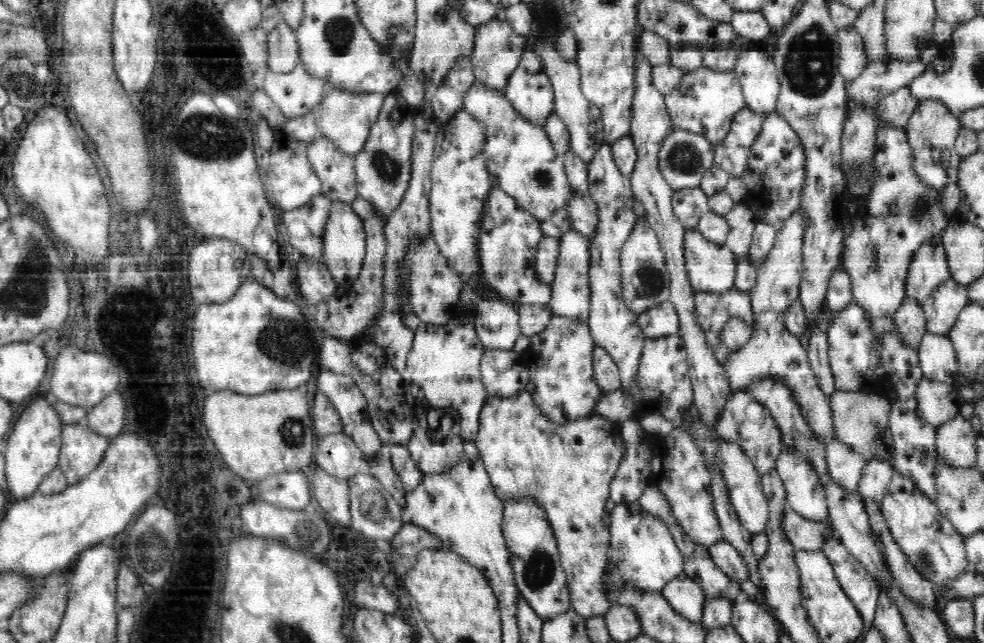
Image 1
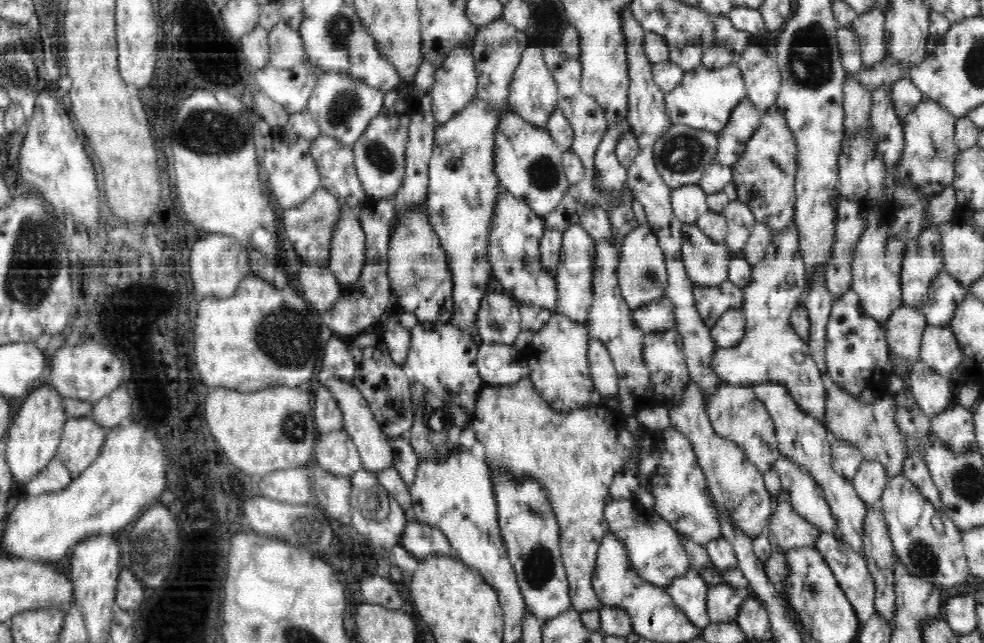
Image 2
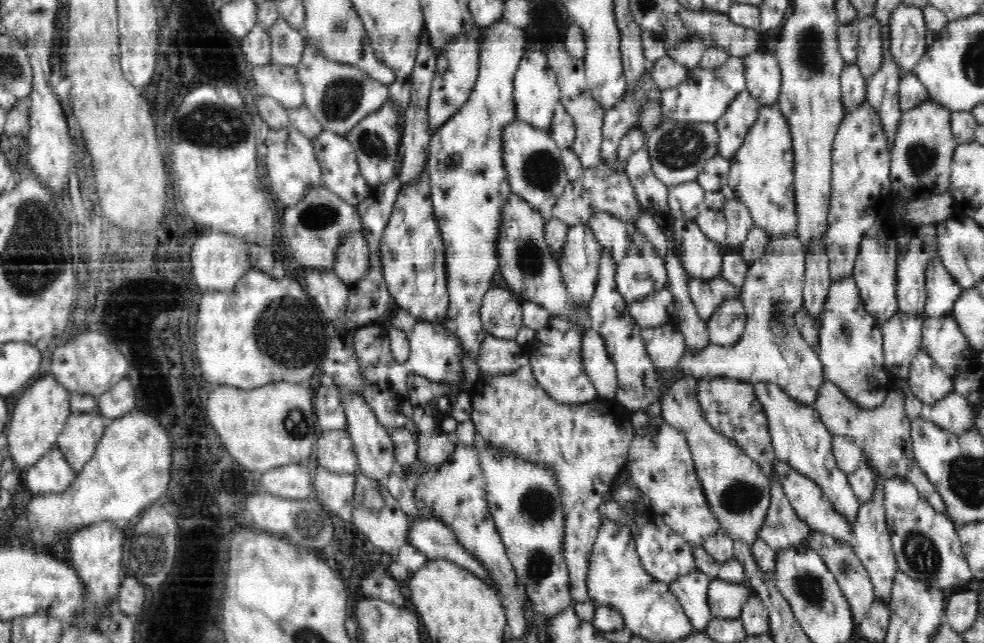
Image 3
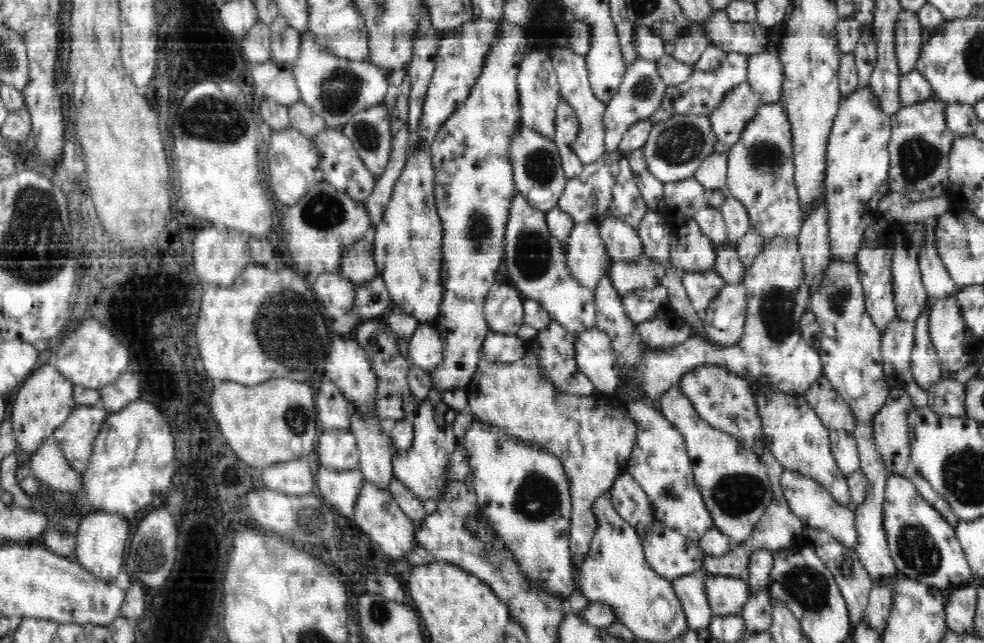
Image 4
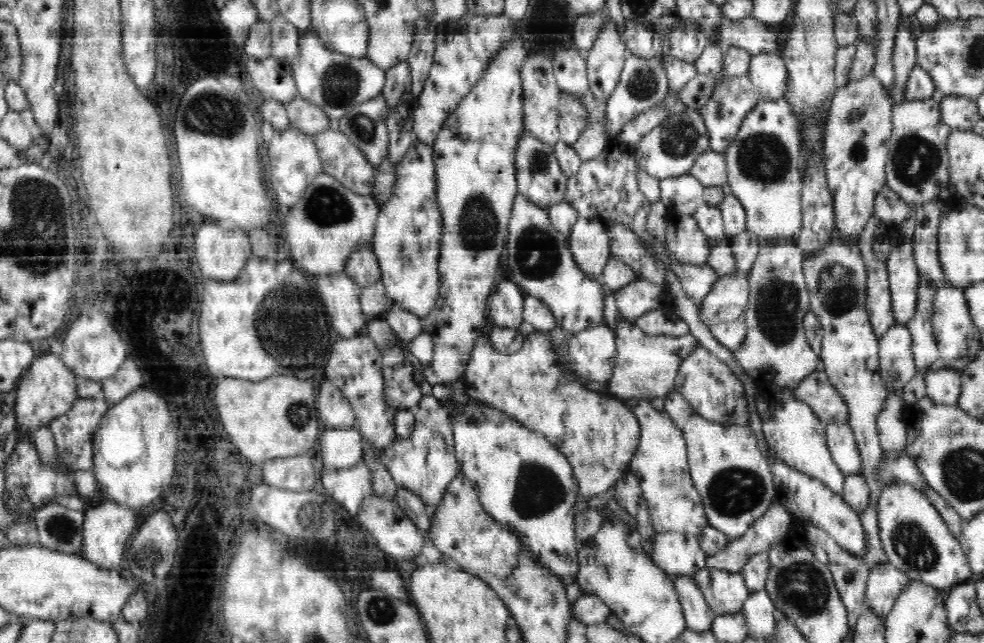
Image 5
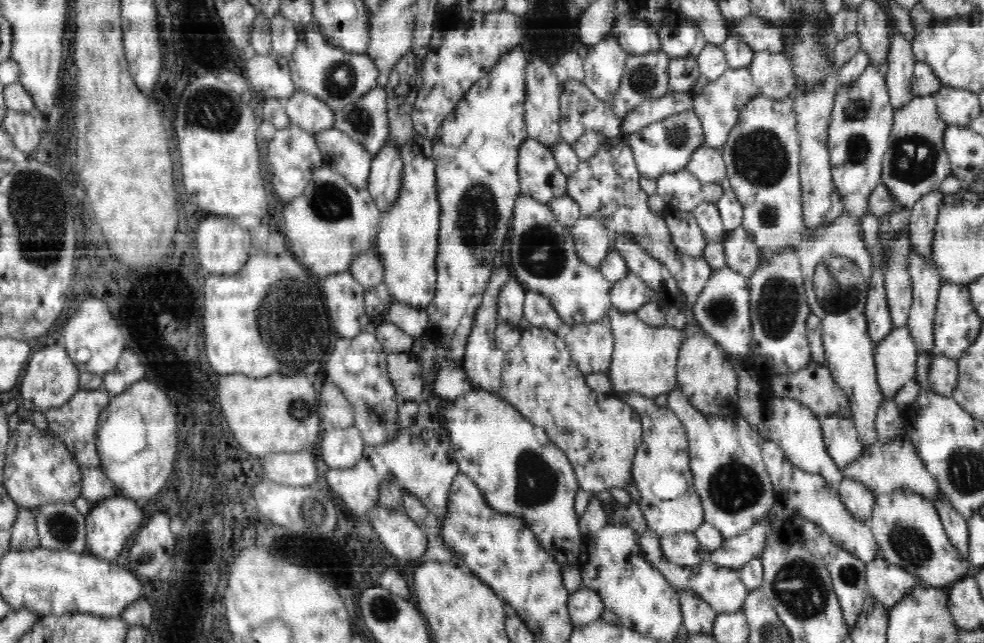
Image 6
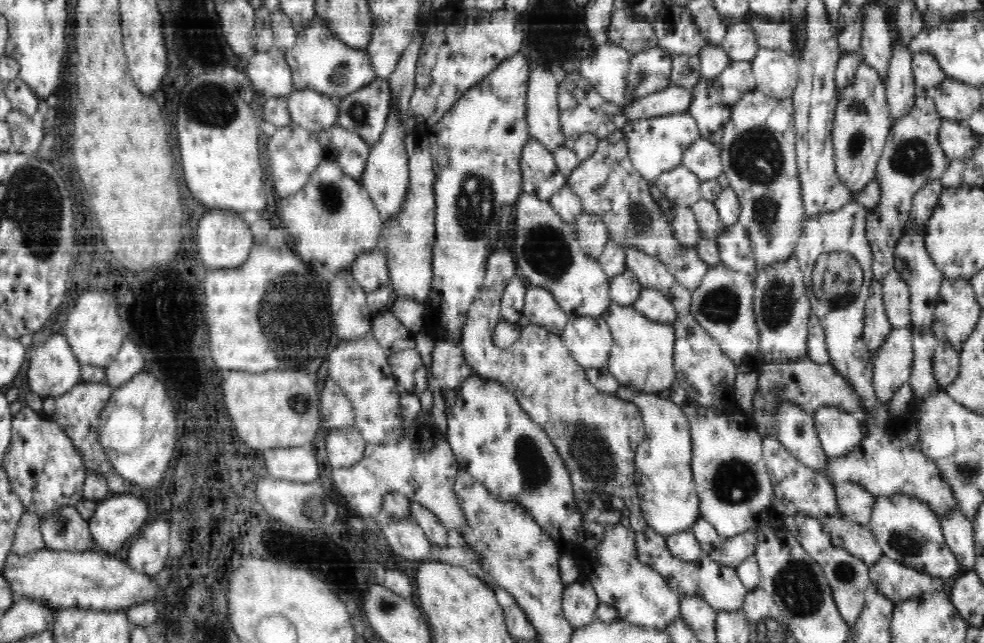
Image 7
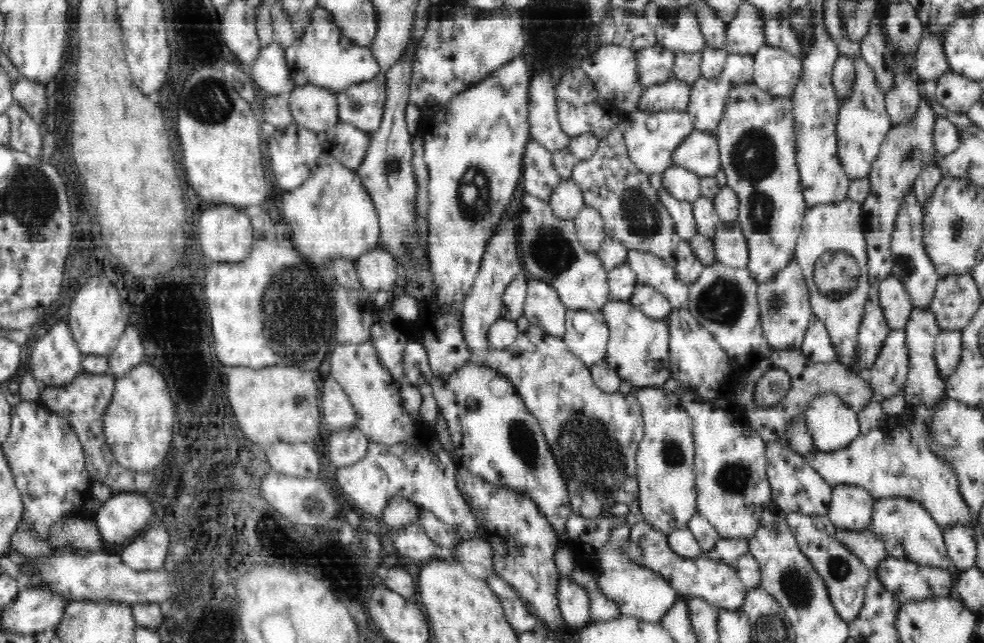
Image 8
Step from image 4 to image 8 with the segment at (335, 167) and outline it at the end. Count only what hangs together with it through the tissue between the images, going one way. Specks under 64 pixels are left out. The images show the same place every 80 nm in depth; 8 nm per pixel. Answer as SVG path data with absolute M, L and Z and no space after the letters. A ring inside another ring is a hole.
M338 121L324 132L317 133L323 152L330 153L342 165L356 171L368 152L371 136L344 121Z

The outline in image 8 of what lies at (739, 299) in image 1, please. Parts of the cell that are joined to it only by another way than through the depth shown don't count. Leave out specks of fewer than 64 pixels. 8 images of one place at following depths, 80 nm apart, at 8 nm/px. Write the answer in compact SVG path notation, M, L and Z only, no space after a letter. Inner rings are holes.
M616 126L603 138L599 139L599 145L596 154L588 160L578 161L573 166L571 179L580 188L584 197L584 204L600 211L606 233L617 241L622 242L629 249L649 252L660 257L666 264L672 266L678 277L688 286L699 278L705 264L702 264L694 254L689 241L685 241L676 233L672 215L660 201L657 190L652 187L649 176L640 171L638 167L629 158L629 152L624 140L624 127Z

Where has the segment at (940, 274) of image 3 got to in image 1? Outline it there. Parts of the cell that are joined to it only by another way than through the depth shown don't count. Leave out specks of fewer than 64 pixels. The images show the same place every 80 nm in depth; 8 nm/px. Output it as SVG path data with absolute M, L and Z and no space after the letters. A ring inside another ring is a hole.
M952 278L944 281L921 304L926 319L926 331L947 335L955 325L958 313L968 301L966 286L959 285Z

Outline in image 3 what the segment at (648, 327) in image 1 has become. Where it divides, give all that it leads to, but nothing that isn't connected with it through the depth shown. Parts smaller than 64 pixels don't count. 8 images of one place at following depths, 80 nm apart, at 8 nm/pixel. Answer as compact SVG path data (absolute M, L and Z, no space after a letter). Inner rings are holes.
M668 287L659 290L644 300L628 303L628 310L633 321L638 323L640 328L657 327L668 322L671 314L673 296Z

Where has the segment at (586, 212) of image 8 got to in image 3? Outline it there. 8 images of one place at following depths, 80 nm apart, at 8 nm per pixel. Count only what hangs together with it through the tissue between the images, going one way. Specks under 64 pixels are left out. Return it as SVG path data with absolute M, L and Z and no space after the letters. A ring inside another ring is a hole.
M588 225L568 228L558 265L574 305L589 306L596 290L597 266L603 249Z

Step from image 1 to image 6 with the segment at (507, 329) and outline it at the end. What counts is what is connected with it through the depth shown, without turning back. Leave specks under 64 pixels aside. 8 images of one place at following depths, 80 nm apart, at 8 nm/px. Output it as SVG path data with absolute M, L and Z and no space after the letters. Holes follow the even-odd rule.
M511 278L505 282L497 298L497 322L517 326L523 317L525 294L524 287L517 279Z

